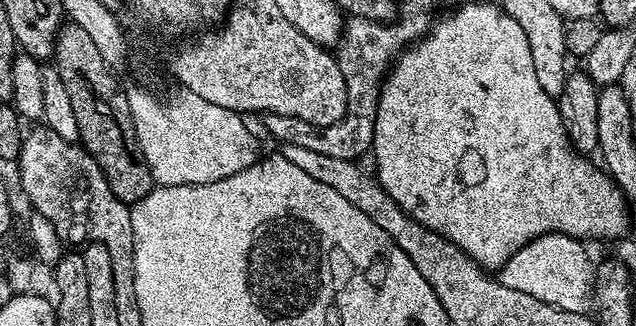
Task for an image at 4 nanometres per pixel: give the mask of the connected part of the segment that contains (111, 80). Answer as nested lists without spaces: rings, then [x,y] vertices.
[[[68,22],[56,36],[54,67],[66,86],[66,95],[74,106],[74,118],[78,121],[82,146],[95,158],[108,188],[122,203],[134,205],[153,190],[150,169],[143,158],[142,149],[135,137],[134,120],[130,114],[128,92],[116,81],[117,74],[103,60],[81,26]]]

